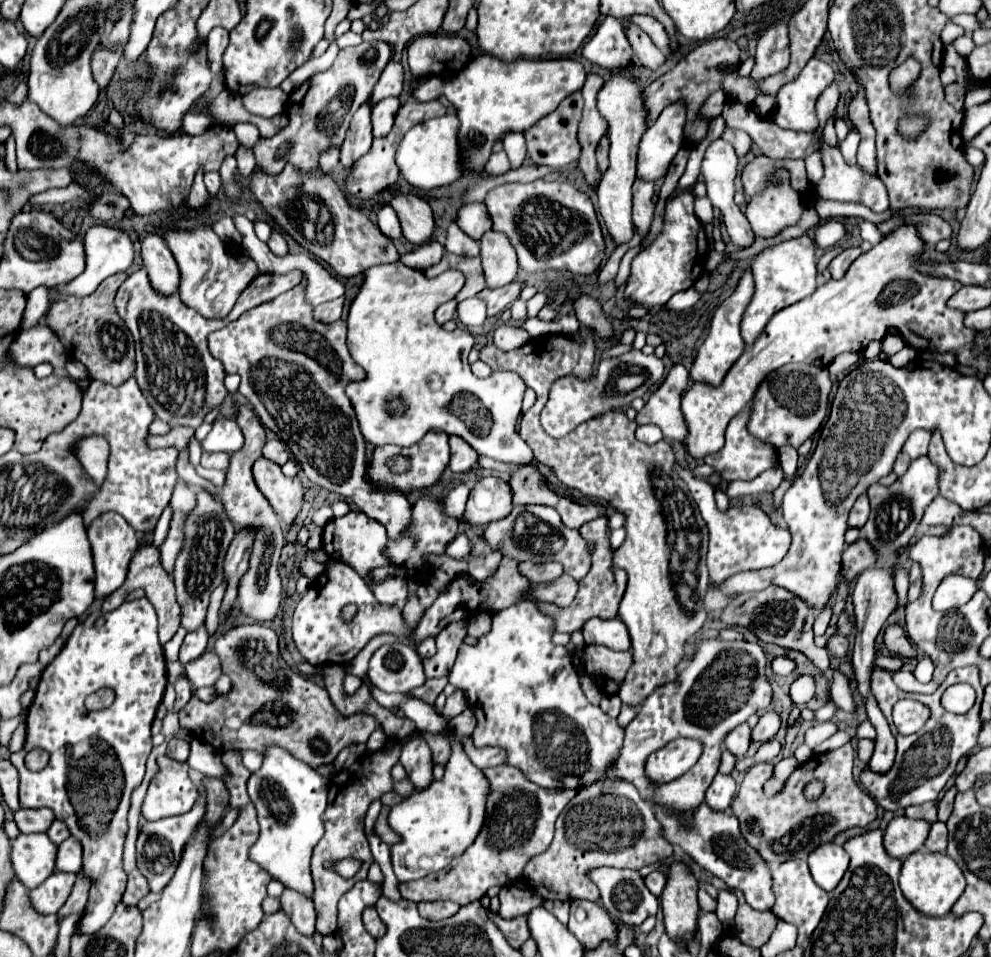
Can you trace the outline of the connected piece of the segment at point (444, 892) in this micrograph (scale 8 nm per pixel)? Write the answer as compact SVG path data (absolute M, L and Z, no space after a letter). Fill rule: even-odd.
M495 766L483 770L489 780L489 794L485 800L487 818L483 822L483 830L479 838L471 844L463 856L453 858L447 870L439 870L439 874L431 874L427 878L415 882L401 882L397 888L401 898L411 902L421 900L451 900L455 904L469 904L485 896L491 886L509 886L517 882L523 874L523 866L537 854L545 852L553 840L555 820L565 804L577 796L579 790L547 790L535 786L527 778L523 778L521 770L515 766Z

